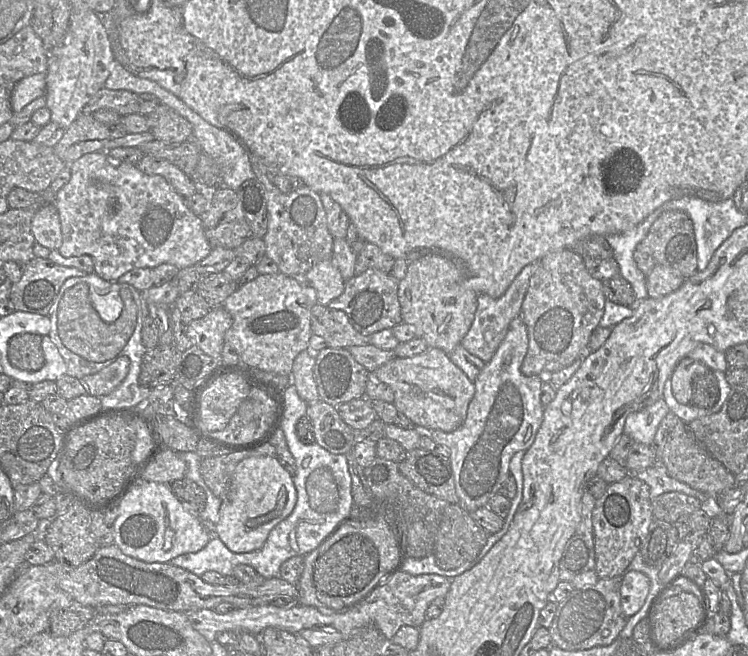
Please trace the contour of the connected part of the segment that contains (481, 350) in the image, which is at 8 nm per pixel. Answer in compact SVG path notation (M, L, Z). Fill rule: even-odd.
M539 261L526 265L515 277L505 293L499 298L495 299L483 293L478 294L478 304L473 323L461 341L462 346L469 353L483 360L485 363L492 359L504 340L511 321L520 316L521 306L528 290L530 279L538 267Z

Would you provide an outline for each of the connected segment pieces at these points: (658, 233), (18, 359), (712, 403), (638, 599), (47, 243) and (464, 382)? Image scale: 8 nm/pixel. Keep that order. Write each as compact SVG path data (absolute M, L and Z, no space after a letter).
M669 210L662 213L652 224L647 236L636 246L633 258L639 270L648 276L656 265L668 266L686 279L697 270L697 245L693 222L683 211Z
M21 333L14 335L8 342L7 357L16 369L35 372L45 365L42 350L42 337L39 334Z
M688 356L676 365L671 384L675 399L696 407L700 417L718 412L731 390L725 372L712 370Z
M626 571L620 587L621 606L627 618L636 614L650 591L649 578L639 571Z
M54 203L39 207L32 218L35 241L43 247L58 250L62 245L62 232L58 210Z
M439 348L408 358L394 357L370 372L370 379L387 384L394 393L393 404L422 431L452 432L459 428L475 394L474 382Z

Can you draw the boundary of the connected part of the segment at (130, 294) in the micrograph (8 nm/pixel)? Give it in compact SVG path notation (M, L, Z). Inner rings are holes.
M94 272L82 277L68 278L62 284L50 310L51 329L48 335L66 364L66 374L81 380L99 372L120 356L127 356L130 360L129 371L123 382L108 395L98 397L102 404L99 410L122 410L136 414L140 412L137 407L145 404L151 389L141 387L138 377L142 357L147 351L142 343L141 329L143 320L148 315L147 303L143 300L142 293L130 284L106 281Z

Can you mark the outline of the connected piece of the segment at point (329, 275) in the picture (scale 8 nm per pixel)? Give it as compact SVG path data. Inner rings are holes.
M332 257L315 264L307 273L308 285L316 290L317 304L327 306L339 297L345 288L345 280L333 264Z

